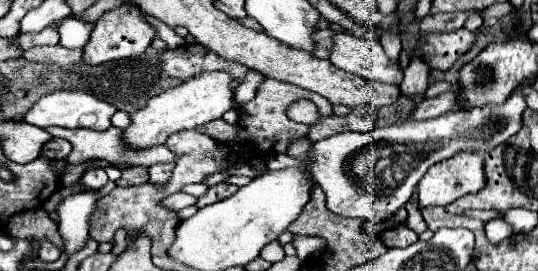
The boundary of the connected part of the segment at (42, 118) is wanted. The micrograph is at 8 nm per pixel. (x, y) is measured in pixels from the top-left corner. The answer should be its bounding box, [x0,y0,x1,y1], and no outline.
[21,91,117,131]

